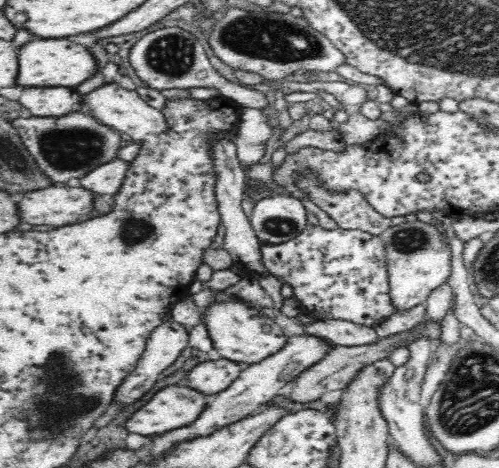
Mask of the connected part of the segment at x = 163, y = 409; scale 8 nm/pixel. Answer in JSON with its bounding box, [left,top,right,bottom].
[124,387,206,437]

